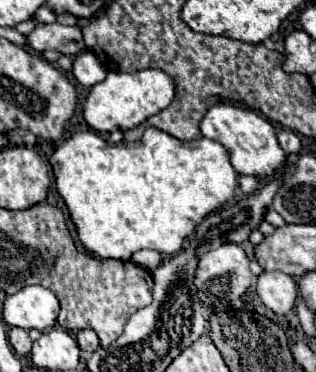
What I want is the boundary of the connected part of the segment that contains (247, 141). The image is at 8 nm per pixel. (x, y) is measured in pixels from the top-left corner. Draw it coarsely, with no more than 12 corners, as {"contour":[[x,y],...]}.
{"contour":[[234,103],[212,105],[206,139],[230,149],[240,175],[270,177],[286,163],[274,125]]}

